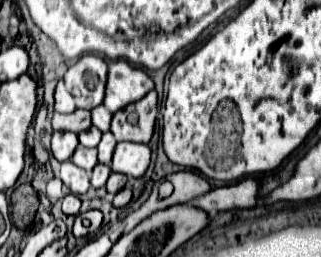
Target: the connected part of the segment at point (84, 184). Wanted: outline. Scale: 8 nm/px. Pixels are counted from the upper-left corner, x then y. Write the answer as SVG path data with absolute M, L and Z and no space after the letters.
M72 161L62 163L60 167L60 179L74 195L84 195L90 189L90 175L88 171L76 167Z

